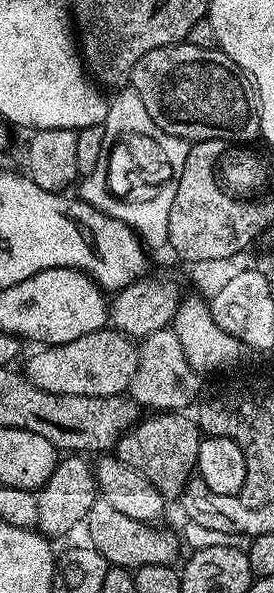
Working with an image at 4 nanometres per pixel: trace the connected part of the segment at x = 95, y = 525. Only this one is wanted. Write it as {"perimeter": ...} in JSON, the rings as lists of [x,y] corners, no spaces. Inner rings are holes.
{"perimeter":[[[97,499],[94,507],[90,507],[86,518],[88,525],[88,537],[91,548],[106,558],[109,566],[117,569],[135,571],[147,565],[172,565],[175,557],[182,550],[182,541],[168,529],[156,529],[155,524],[138,519],[130,519],[122,515],[122,511],[117,511],[115,507],[110,507],[103,499]]]}

